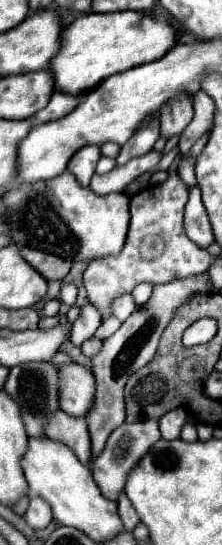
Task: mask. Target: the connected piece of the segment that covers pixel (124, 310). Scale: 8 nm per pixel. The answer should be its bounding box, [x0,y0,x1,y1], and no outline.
[111,295,137,321]

